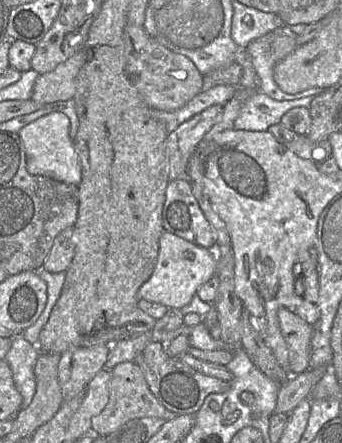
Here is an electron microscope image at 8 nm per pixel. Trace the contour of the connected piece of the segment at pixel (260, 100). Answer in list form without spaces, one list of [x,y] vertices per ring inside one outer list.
[[[254,92],[242,106],[234,120],[232,130],[266,131],[271,125],[280,123],[282,116],[292,108],[309,108],[313,96],[277,101],[261,92]]]

